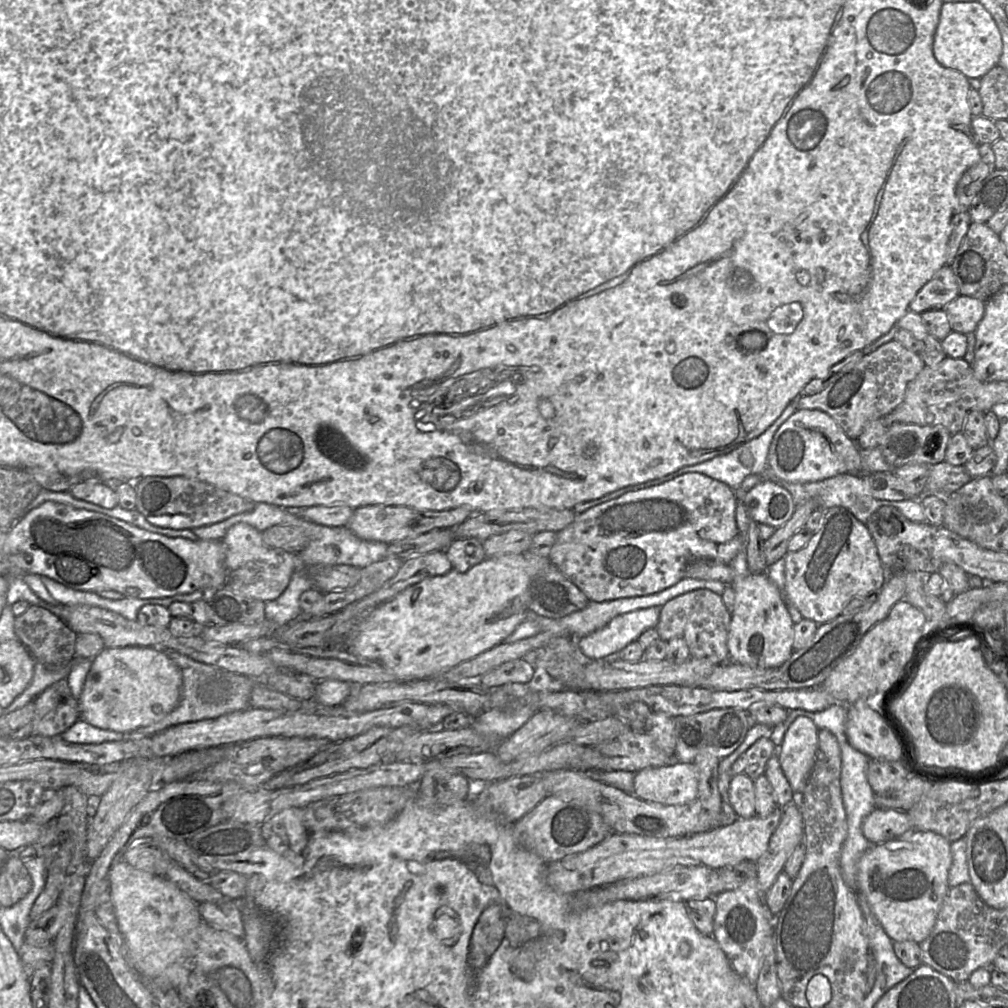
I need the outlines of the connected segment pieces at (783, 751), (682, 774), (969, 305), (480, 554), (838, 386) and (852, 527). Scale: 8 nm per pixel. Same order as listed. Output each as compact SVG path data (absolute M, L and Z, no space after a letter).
M805 716L794 720L778 751L782 770L794 793L802 795L818 750L818 727Z
M676 762L641 769L635 772L634 794L641 800L664 805L689 803L698 796L696 766Z
M961 294L952 300L945 307L952 330L965 335L975 332L984 316L985 303L980 299Z
M477 538L456 539L445 552L458 572L466 572L486 559L482 541Z
M891 340L874 351L865 354L856 363L849 363L843 367L829 379L820 392L808 396L800 395L797 399L797 408L817 409L829 414L840 425L846 435L856 441L870 421L885 417L903 401L908 384L925 366L919 353L908 350L896 340Z
M847 508L825 510L822 524L802 549L785 556L785 592L803 618L818 625L871 604L888 578L866 524Z

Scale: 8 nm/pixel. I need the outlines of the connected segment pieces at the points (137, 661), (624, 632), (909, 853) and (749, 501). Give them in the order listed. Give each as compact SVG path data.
M104 648L92 660L78 699L79 719L100 729L127 733L163 719L179 703L182 674L161 648Z
M652 606L614 617L601 629L576 639L581 653L587 660L615 658L619 651L636 641L644 631L657 626L661 608Z
M909 830L905 832L902 836L896 839L892 839L883 843L872 845L860 858L858 862L858 874L857 874L857 882L858 882L858 890L857 894L862 894L872 912L876 916L877 920L887 933L887 935L894 941L894 942L901 942L901 941L914 941L917 943L921 943L924 941L932 932L938 914L941 910L943 902L948 894L949 885L948 885L948 874L949 870L952 865L952 852L951 852L951 842L947 840L942 835L928 830Z
M770 478L762 479L749 490L743 502L752 520L776 529L792 517L796 508L791 493Z

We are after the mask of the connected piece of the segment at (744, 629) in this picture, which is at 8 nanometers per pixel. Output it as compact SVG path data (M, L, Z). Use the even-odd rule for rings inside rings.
M700 559L690 563L685 577L717 580L731 585L735 592L727 646L730 662L755 668L775 668L785 663L793 652L794 623L778 587L767 573L737 575L730 564Z

